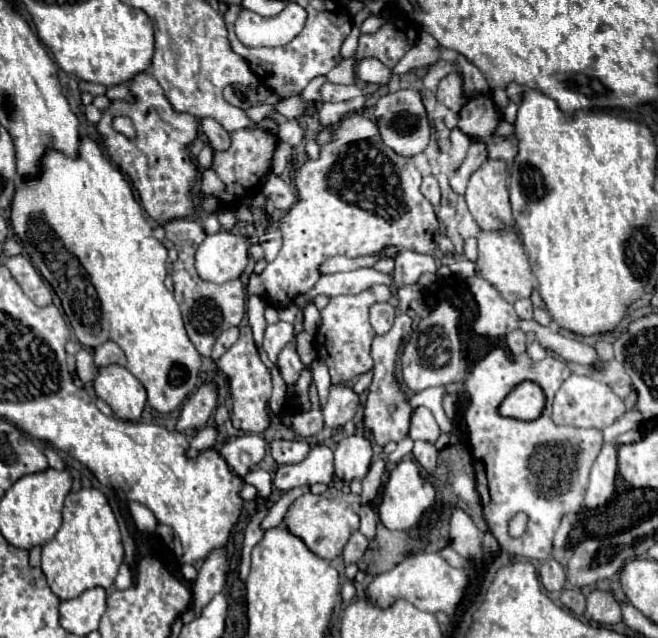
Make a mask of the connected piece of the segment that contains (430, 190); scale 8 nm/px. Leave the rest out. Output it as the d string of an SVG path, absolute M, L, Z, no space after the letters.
M434 175L424 177L420 191L424 193L424 197L426 197L434 207L438 207L438 205L440 205L440 187L438 187L438 181L436 181L436 177L434 177Z

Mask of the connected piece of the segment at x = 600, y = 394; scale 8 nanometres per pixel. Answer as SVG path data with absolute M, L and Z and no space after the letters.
M570 375L558 389L554 399L552 419L556 425L572 425L572 427L598 427L604 429L612 425L626 411L624 401L614 395L610 385L590 375Z

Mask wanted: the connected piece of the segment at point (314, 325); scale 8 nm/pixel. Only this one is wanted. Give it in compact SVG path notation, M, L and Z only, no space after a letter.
M308 303L304 307L304 331L314 337L318 327L320 327L320 311L312 303Z

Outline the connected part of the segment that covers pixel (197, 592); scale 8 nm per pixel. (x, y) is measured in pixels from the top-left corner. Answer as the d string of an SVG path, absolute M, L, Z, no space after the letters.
M218 549L208 555L194 581L192 587L194 617L202 615L206 603L210 603L210 599L224 589L224 581L226 581L226 549Z

